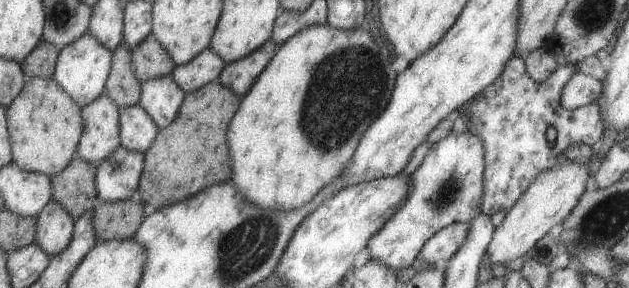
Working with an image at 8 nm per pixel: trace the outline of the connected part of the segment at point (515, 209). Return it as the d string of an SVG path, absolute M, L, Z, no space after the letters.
M576 161L563 165L557 164L543 174L527 188L527 191L513 204L506 213L501 225L495 228L486 253L493 264L504 264L526 253L549 232L554 225L563 223L569 217L578 199L586 192L585 183L589 177L589 166Z

